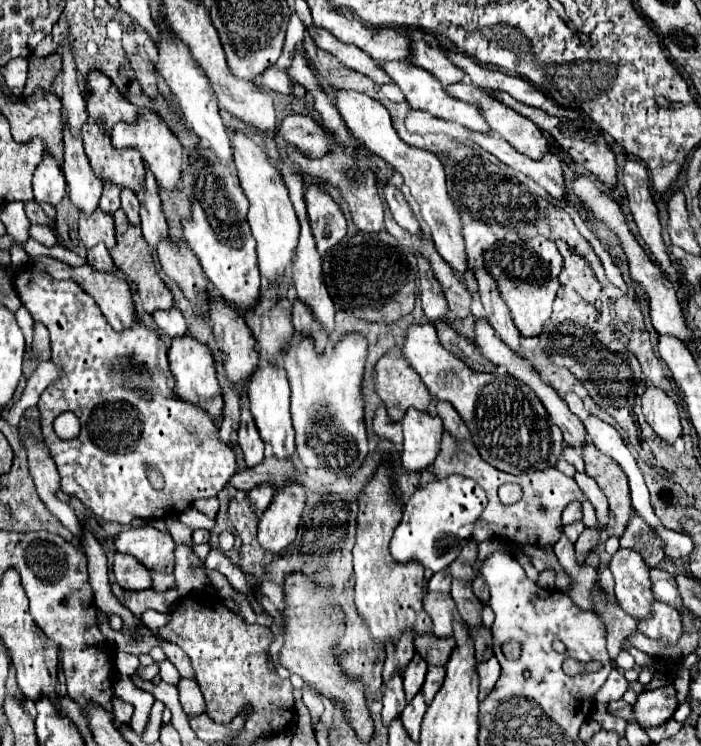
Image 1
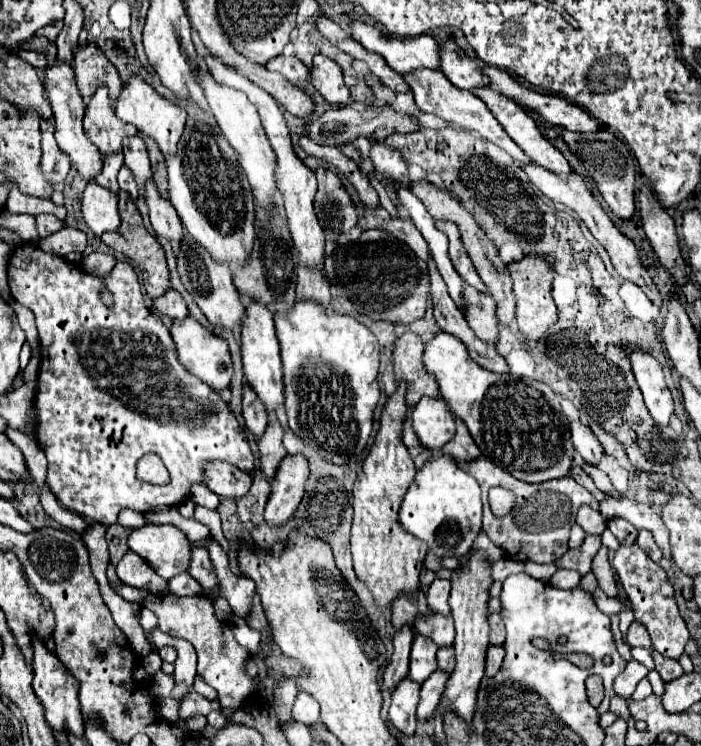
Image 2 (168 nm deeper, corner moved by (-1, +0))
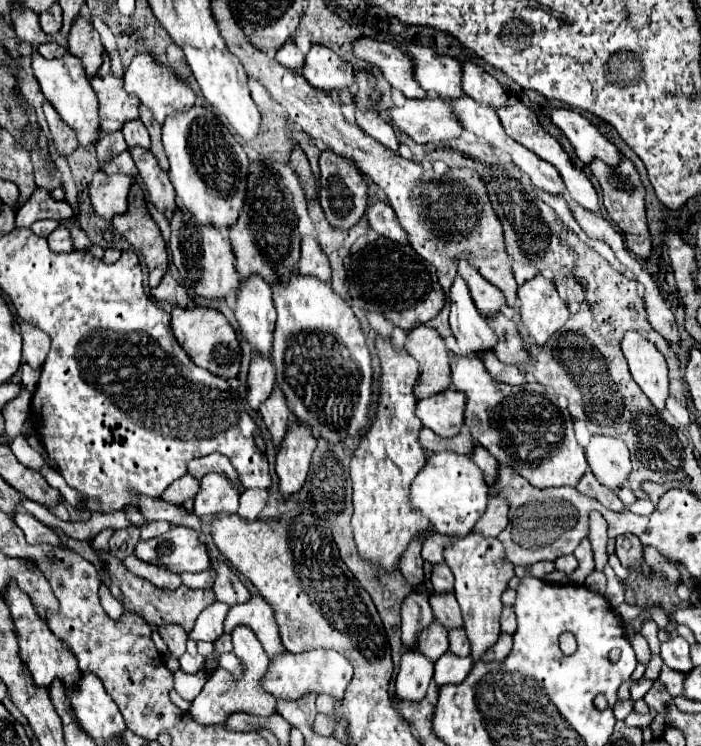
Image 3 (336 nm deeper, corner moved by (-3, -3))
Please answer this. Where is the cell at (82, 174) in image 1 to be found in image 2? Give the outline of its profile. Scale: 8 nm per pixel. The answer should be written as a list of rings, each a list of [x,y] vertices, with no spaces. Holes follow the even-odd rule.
[[[55,62],[53,66],[47,66],[43,70],[43,84],[45,84],[45,92],[49,98],[49,104],[53,108],[53,118],[55,118],[55,140],[61,146],[61,150],[65,150],[71,158],[71,164],[77,168],[77,172],[87,180],[95,180],[95,176],[101,172],[103,166],[103,158],[101,152],[97,152],[97,146],[89,140],[89,136],[85,136],[83,132],[83,116],[85,116],[85,104],[83,98],[79,94],[75,76],[73,76],[73,68],[71,64],[65,62]]]

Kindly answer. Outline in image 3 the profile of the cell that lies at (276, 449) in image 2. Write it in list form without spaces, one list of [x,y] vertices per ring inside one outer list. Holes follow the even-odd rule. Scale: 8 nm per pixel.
[[[275,389],[271,393],[271,399],[267,403],[263,403],[263,407],[259,409],[267,429],[269,429],[269,435],[271,435],[271,441],[275,447],[279,447],[279,443],[283,441],[285,433],[287,433],[287,427],[289,427],[289,407],[283,399],[283,393],[279,389]]]

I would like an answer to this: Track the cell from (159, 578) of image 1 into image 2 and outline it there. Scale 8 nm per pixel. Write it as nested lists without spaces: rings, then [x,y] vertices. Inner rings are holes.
[[[181,572],[169,580],[169,592],[177,596],[197,596],[203,592],[203,588],[197,584],[197,580],[193,580],[193,576],[189,576],[189,572]]]

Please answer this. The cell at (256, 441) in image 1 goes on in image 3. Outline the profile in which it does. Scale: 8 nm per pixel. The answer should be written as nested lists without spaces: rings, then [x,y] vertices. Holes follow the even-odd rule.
[[[251,359],[249,377],[247,377],[247,403],[253,411],[259,411],[259,407],[269,399],[271,391],[275,387],[275,367],[269,359]]]

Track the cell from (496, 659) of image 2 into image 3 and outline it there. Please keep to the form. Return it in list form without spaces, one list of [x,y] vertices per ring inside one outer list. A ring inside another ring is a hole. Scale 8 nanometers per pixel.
[[[501,633],[499,635],[499,641],[495,643],[495,647],[491,647],[491,651],[487,651],[487,655],[483,655],[483,661],[485,663],[491,663],[491,661],[503,661],[511,651],[511,635],[505,635]]]

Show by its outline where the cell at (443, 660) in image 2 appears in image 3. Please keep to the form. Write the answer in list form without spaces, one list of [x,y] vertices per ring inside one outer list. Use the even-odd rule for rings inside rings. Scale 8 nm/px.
[[[455,629],[449,633],[449,653],[457,657],[467,657],[469,647],[467,647],[467,637],[463,635],[463,629]]]

